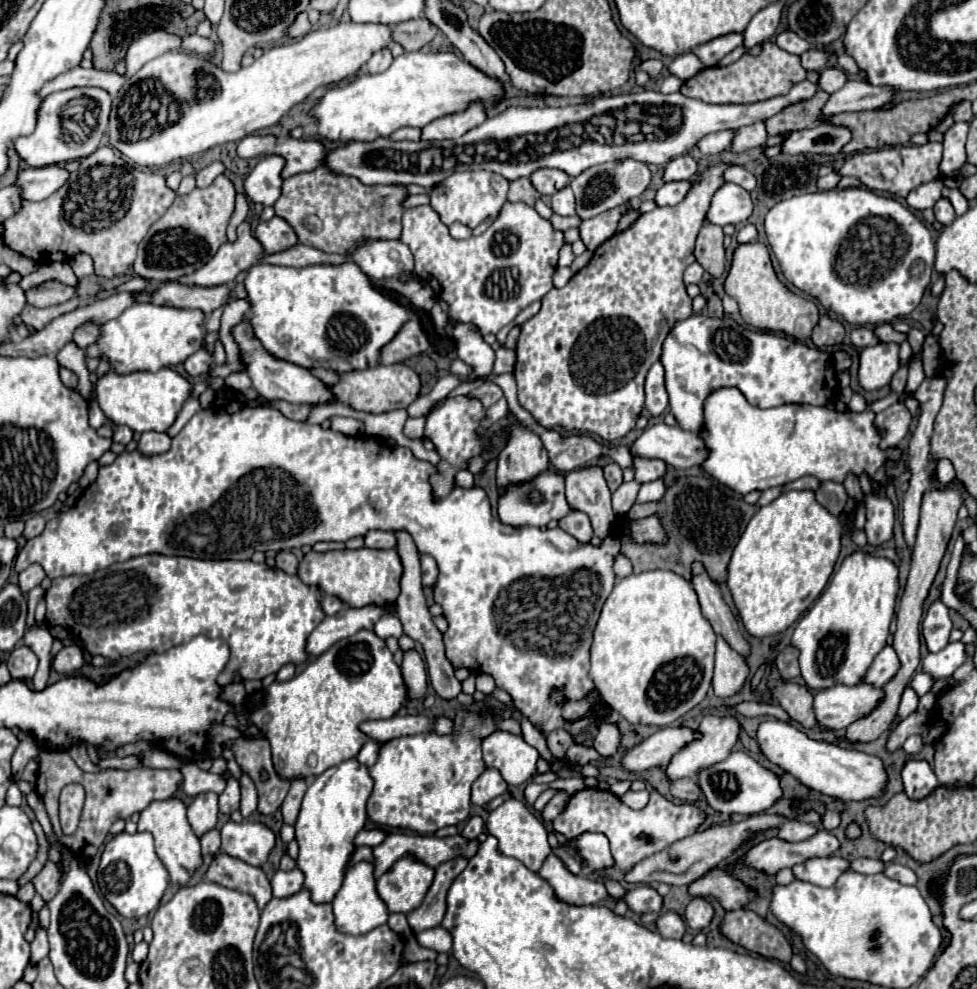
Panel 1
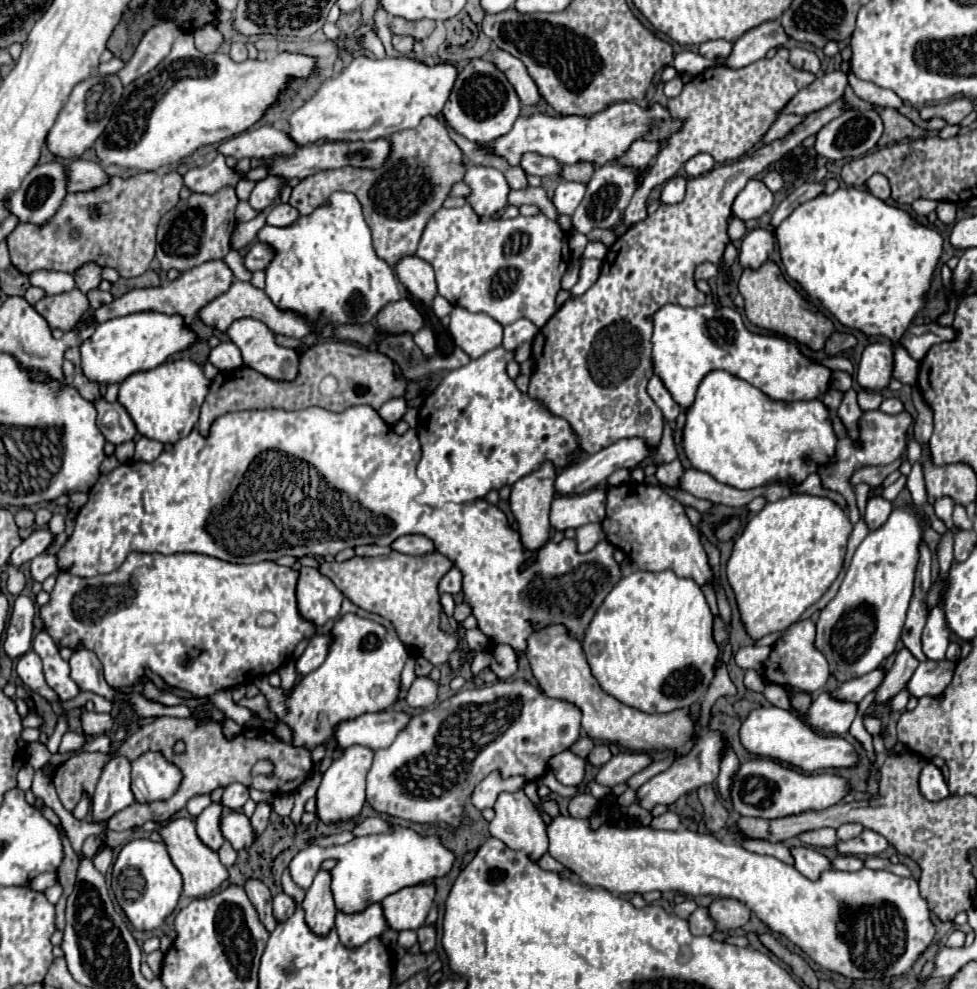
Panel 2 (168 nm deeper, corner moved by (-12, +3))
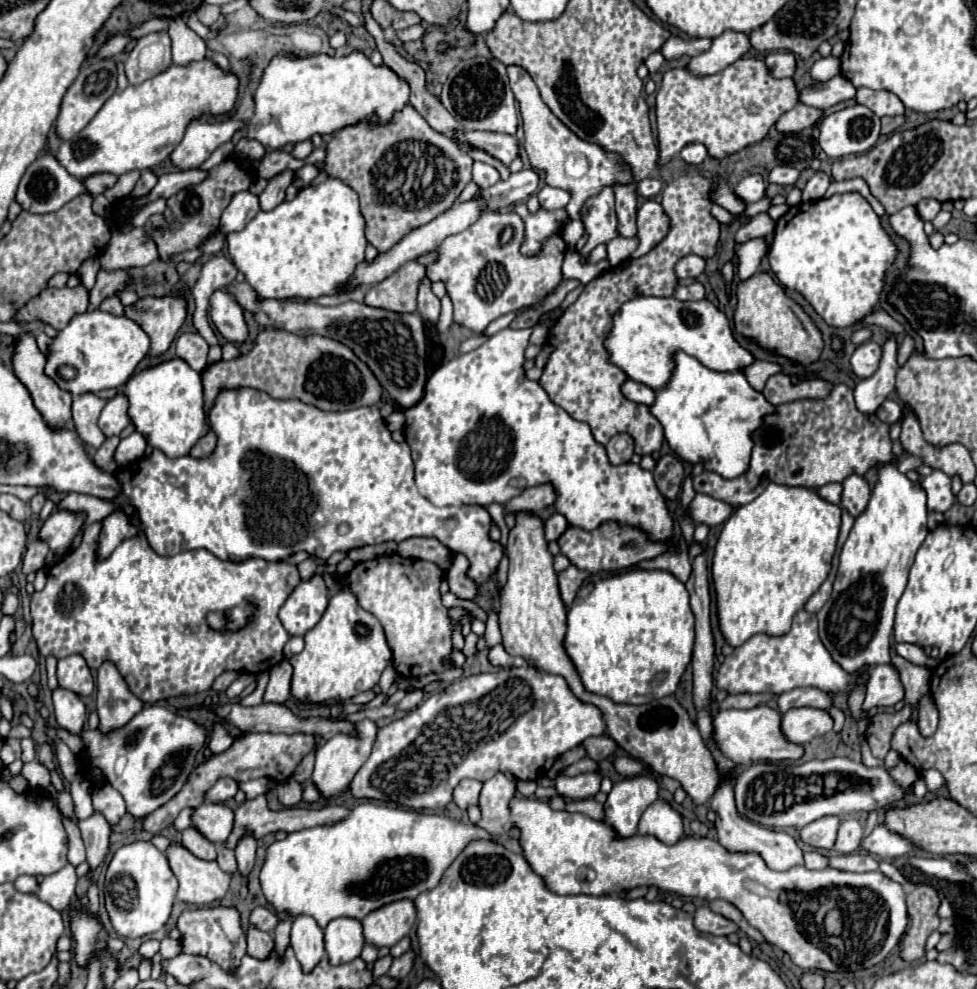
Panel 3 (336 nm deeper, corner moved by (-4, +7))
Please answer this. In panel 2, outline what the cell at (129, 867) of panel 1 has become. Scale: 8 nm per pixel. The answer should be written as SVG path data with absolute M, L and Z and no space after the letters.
M135 838L127 842L113 864L113 892L119 906L137 930L153 930L173 912L181 896L181 874L173 866L163 842L149 838Z

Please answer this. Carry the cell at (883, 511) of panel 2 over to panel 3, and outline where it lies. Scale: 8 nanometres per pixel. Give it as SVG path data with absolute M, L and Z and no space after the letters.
M849 474L843 482L841 492L841 508L845 508L853 518L863 512L863 506L867 506L867 498L871 498L871 488L859 474Z

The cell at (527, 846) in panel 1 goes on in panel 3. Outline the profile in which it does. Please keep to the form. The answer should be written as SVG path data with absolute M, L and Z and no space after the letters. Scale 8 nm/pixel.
M501 772L483 782L479 794L479 808L483 818L477 824L479 828L487 830L489 834L505 834L511 838L515 836L515 828L511 828L509 832L505 830L509 816L509 800L515 796L515 786L517 782L509 780Z

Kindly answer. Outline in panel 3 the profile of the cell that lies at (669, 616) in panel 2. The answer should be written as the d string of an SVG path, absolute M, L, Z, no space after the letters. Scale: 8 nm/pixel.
M629 570L629 572L617 574L617 576L599 578L597 582L587 582L587 586L583 584L579 588L579 592L577 592L577 596L571 604L571 612L567 608L567 632L565 632L563 646L565 646L565 652L571 658L575 670L577 670L581 682L583 682L583 688L587 692L607 696L617 704L649 704L651 700L659 700L663 696L671 696L671 694L677 692L681 676L683 676L687 664L691 662L693 640L695 640L695 618L693 618L693 612L691 612L691 606L689 606L689 594L687 594L685 584L679 582L673 574L669 574L665 570Z

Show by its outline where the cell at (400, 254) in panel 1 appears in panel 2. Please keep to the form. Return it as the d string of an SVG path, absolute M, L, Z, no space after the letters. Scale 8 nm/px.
M415 254L401 256L395 264L395 274L397 274L397 280L415 298L419 298L425 304L431 304L433 296L437 294L437 286L435 286L435 272L425 260L421 260Z

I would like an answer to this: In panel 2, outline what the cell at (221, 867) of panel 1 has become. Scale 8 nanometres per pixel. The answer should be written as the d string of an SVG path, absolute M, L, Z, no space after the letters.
M247 878L247 882L245 882L245 892L247 892L247 896L251 898L253 906L257 908L259 918L261 918L261 922L265 924L265 928L267 928L269 932L275 930L277 920L275 920L275 916L273 916L273 896L271 896L269 888L267 888L259 878Z

